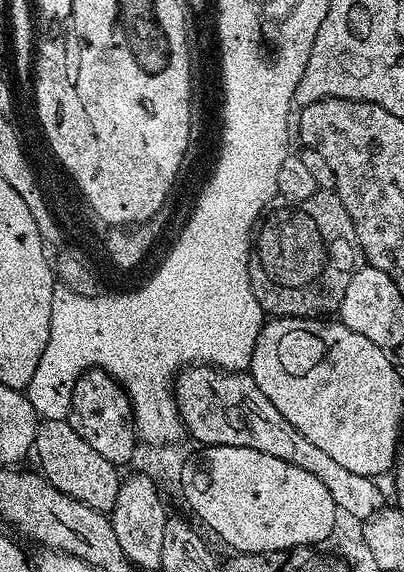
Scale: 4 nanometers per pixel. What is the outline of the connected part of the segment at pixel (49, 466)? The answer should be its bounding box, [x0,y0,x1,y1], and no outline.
[34,420,121,514]

